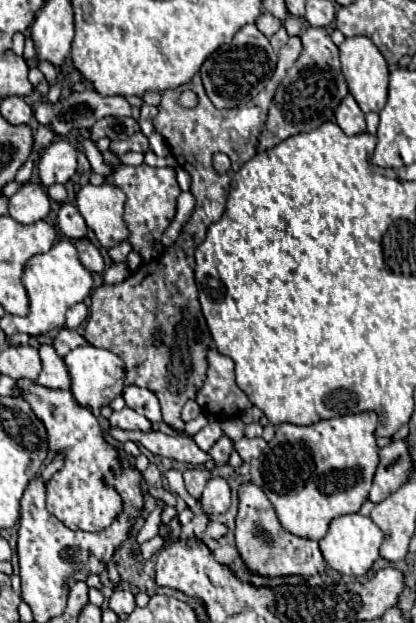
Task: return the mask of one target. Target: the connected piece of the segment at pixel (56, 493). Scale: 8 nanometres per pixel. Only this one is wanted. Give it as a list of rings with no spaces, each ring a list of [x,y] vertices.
[[[16,380],[20,398],[24,398],[32,412],[44,422],[48,432],[48,448],[64,450],[54,452],[64,456],[64,466],[54,472],[52,480],[46,486],[48,492],[48,510],[64,522],[70,530],[100,532],[112,524],[112,520],[122,512],[122,496],[104,482],[104,474],[110,470],[120,470],[118,450],[104,440],[104,430],[98,424],[98,418],[84,406],[80,406],[70,390],[54,390],[40,386],[32,380]]]

